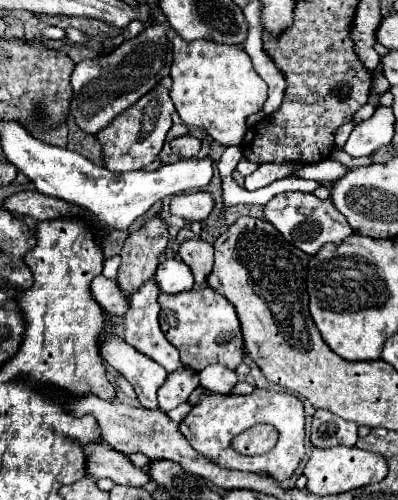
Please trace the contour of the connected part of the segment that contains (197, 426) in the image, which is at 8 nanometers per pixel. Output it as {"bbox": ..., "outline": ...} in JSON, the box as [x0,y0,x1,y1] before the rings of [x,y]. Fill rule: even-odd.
{"bbox":[180,388,304,482],"outline":[[[254,388],[254,392],[246,396],[234,396],[234,394],[204,396],[200,404],[196,404],[190,410],[190,414],[180,422],[180,432],[196,452],[208,456],[210,460],[216,460],[216,464],[228,470],[247,472],[264,470],[278,482],[290,478],[292,472],[298,468],[300,460],[304,458],[304,406],[296,396],[288,392]],[[260,422],[268,422],[280,432],[278,444],[270,452],[262,455],[248,457],[236,454],[236,450],[232,448],[232,438],[236,438],[238,434]]]}

